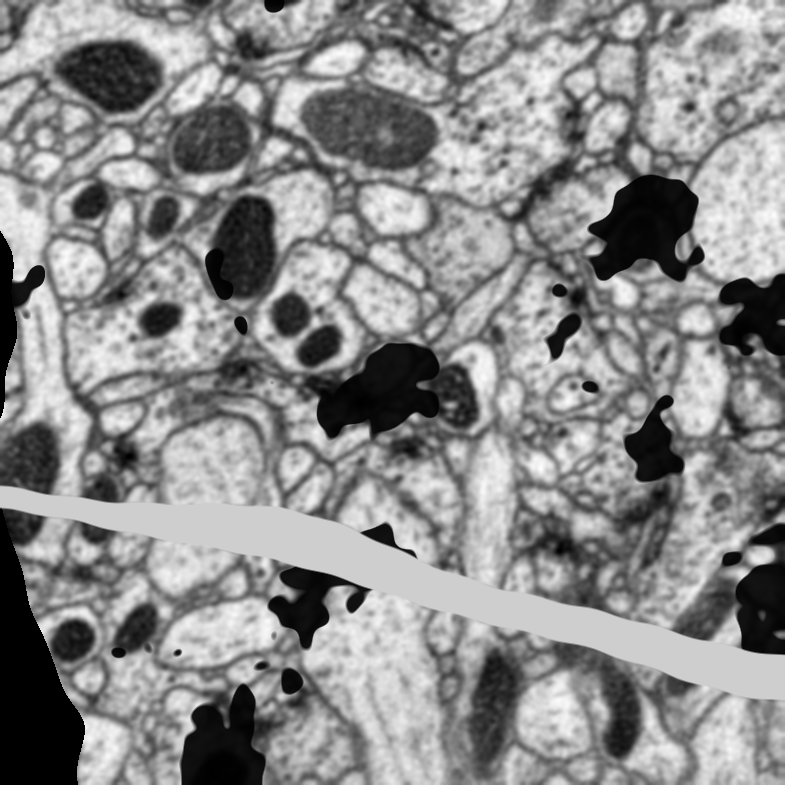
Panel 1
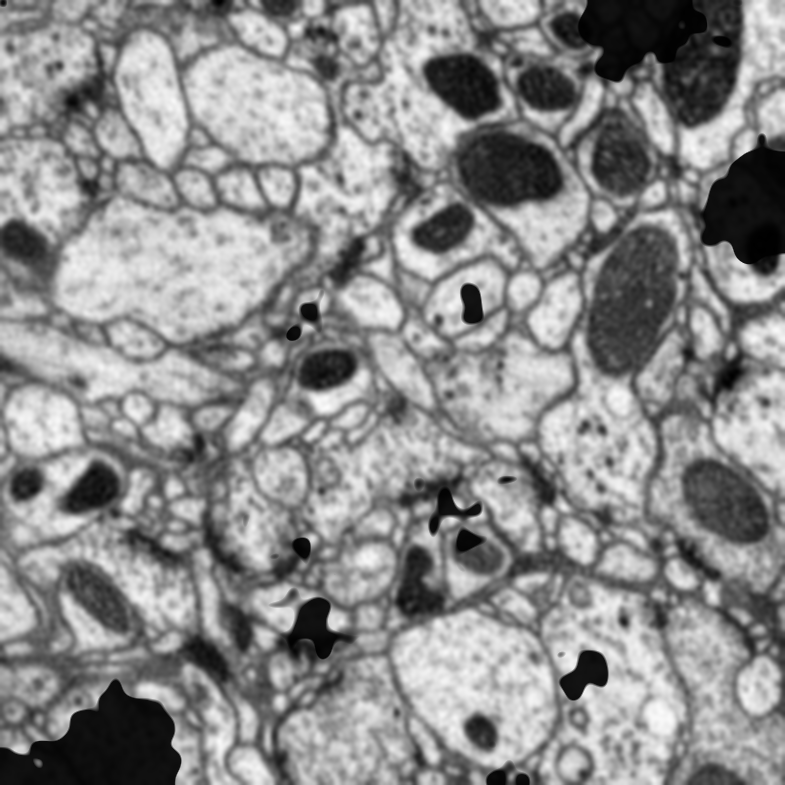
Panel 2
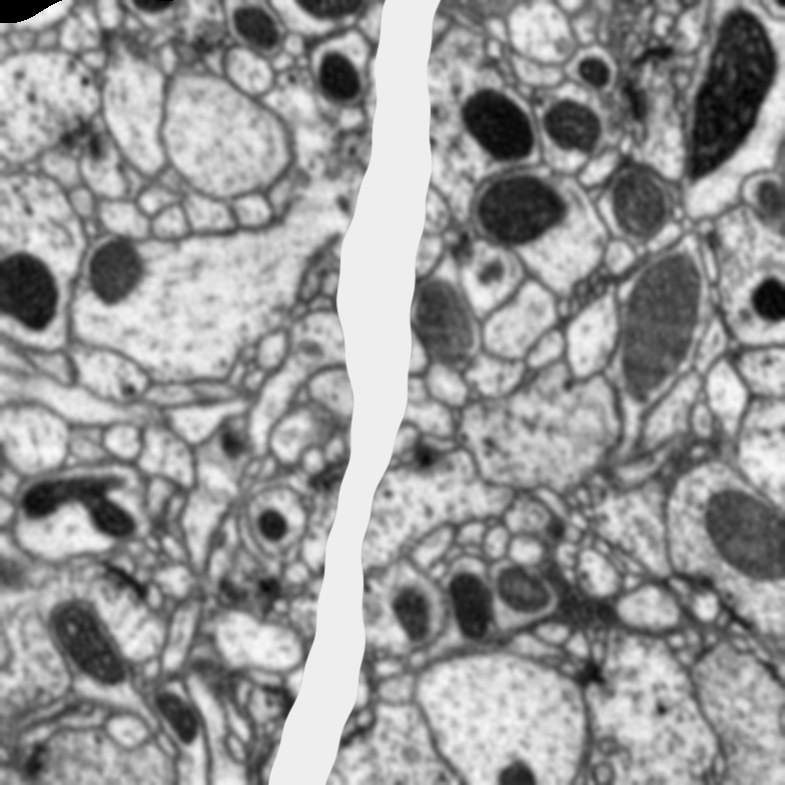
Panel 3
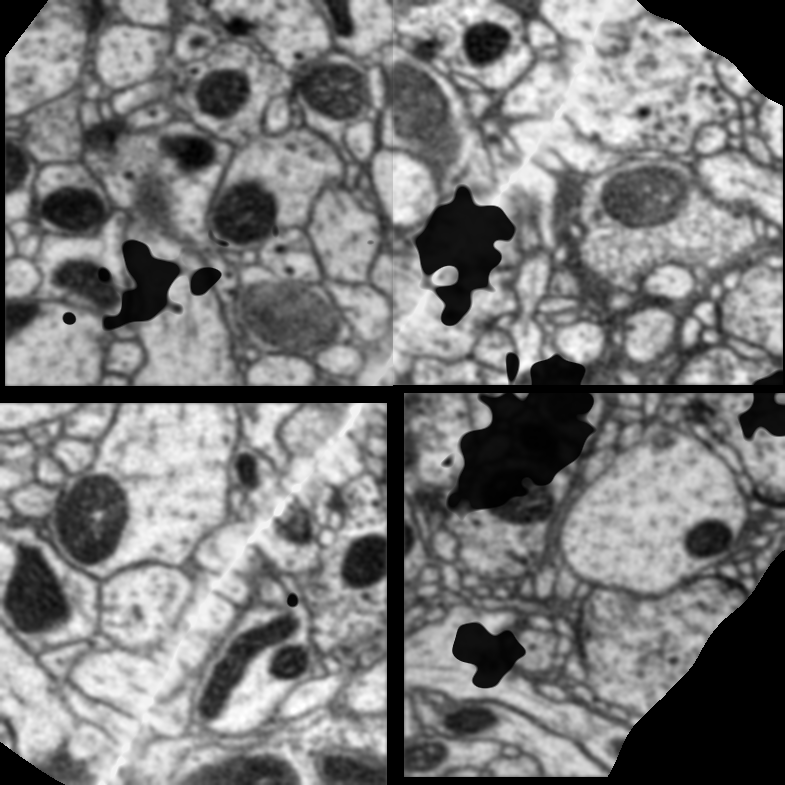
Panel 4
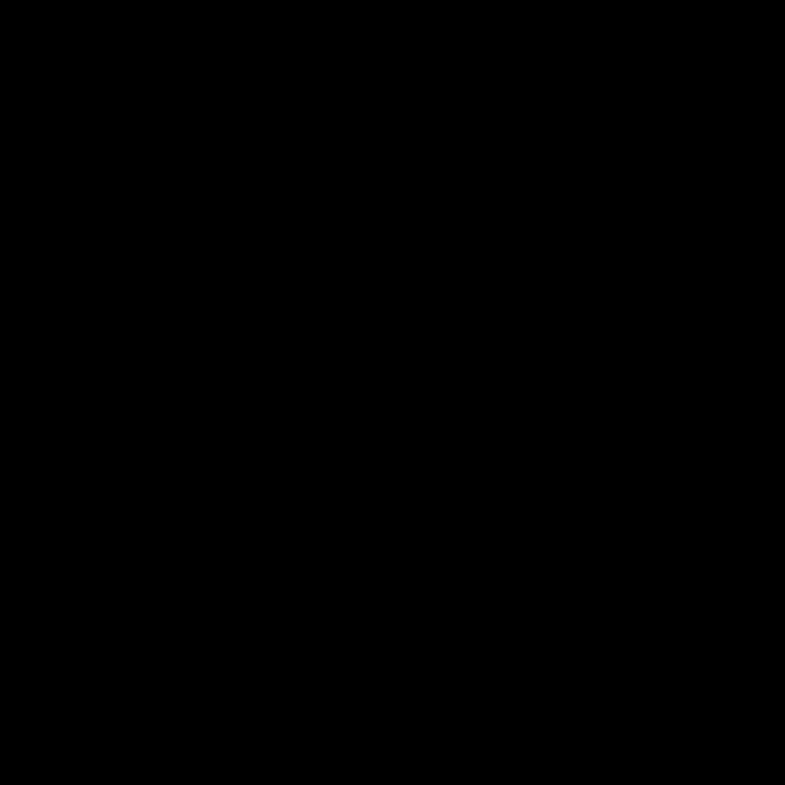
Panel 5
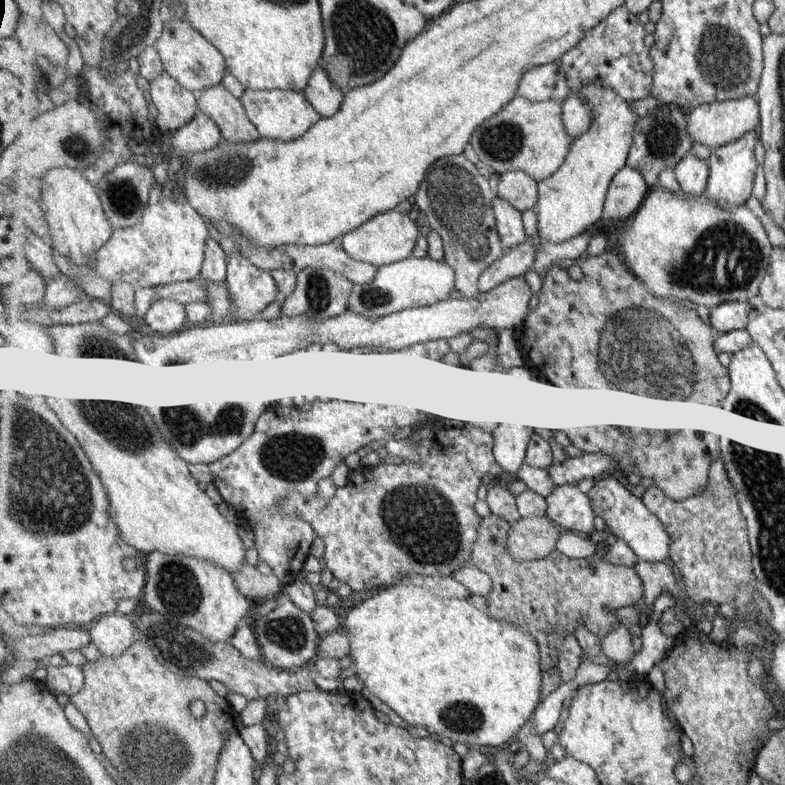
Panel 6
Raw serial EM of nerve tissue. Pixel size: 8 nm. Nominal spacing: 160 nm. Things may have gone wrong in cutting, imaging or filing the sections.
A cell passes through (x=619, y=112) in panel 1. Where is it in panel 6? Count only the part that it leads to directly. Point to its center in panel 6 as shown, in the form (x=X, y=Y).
(x=567, y=505)

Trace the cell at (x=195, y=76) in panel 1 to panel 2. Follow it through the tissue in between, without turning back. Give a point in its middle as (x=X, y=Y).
(x=661, y=127)

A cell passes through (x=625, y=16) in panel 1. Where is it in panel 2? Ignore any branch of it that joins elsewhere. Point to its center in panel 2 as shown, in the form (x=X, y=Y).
(x=680, y=572)

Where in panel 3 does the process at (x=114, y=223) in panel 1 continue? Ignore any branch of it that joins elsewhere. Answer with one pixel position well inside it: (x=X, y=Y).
(x=537, y=76)

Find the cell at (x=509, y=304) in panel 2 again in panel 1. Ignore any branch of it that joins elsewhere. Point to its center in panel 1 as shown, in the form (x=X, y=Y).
(x=345, y=227)

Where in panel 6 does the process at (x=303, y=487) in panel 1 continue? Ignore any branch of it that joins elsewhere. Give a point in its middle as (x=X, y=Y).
(x=287, y=115)

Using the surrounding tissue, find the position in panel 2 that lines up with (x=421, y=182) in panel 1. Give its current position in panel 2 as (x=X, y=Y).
(x=568, y=357)

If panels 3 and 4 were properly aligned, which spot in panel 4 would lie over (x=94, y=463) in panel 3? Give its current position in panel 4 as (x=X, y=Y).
(x=223, y=654)

